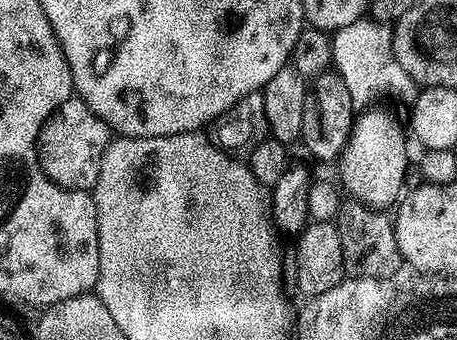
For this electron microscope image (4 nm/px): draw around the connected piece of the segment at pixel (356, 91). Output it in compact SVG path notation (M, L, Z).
M365 16L359 20L348 24L333 33L332 39L332 59L333 67L336 72L342 75L346 82L346 88L350 91L353 105L367 105L368 100L372 99L378 92L384 91L386 88L392 90L395 96L404 101L404 104L412 103L418 96L420 88L412 77L406 72L400 64L393 58L393 32L389 23L379 22L376 19Z

